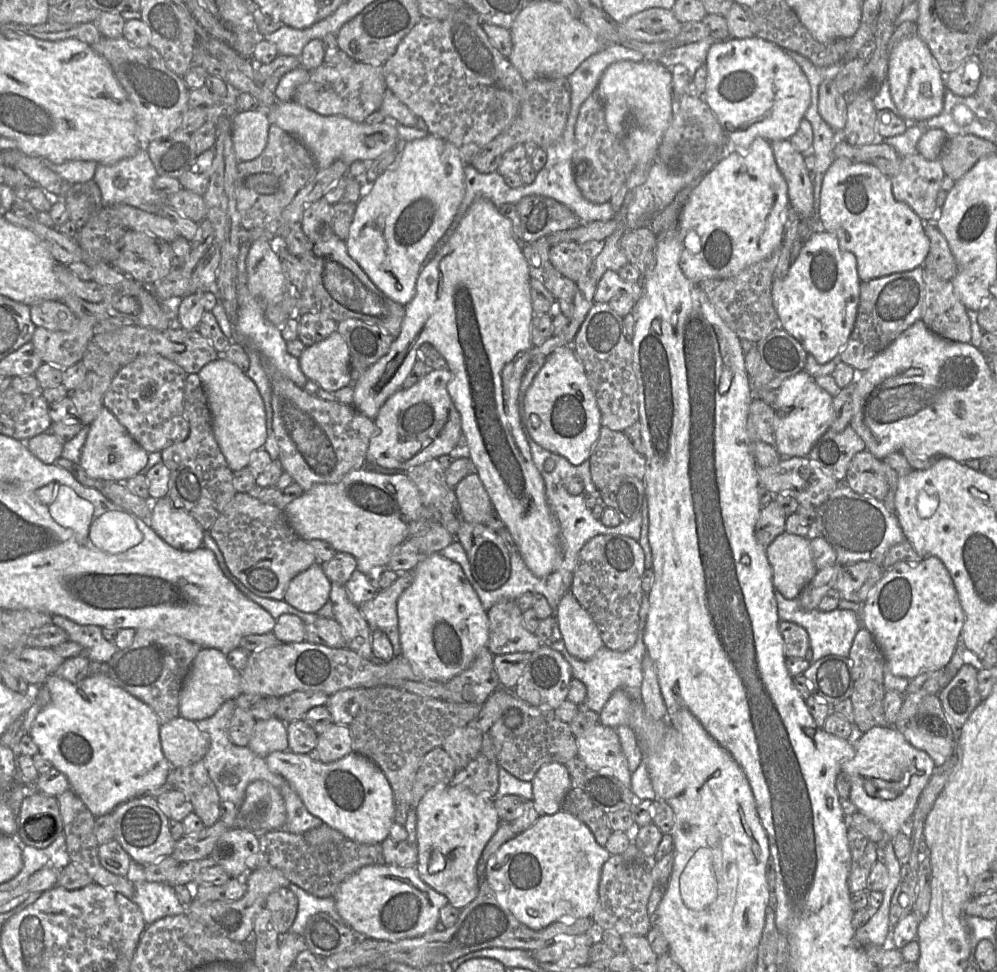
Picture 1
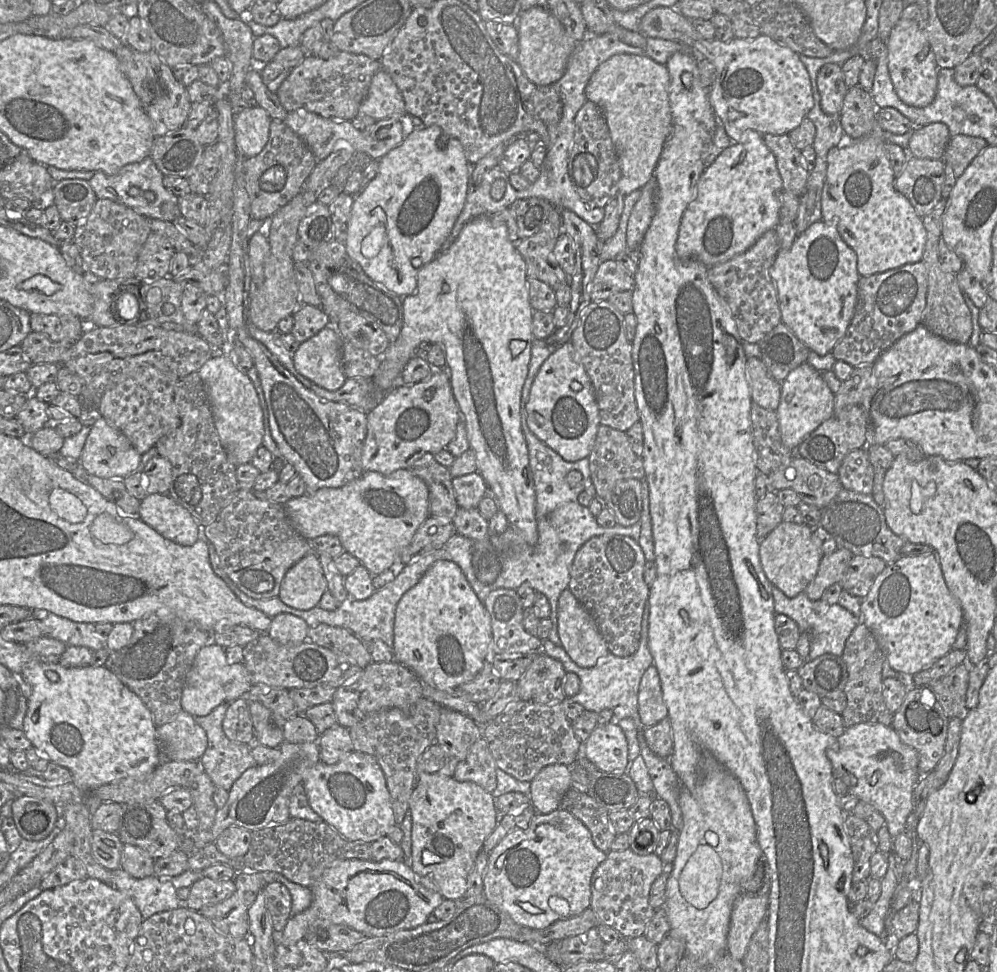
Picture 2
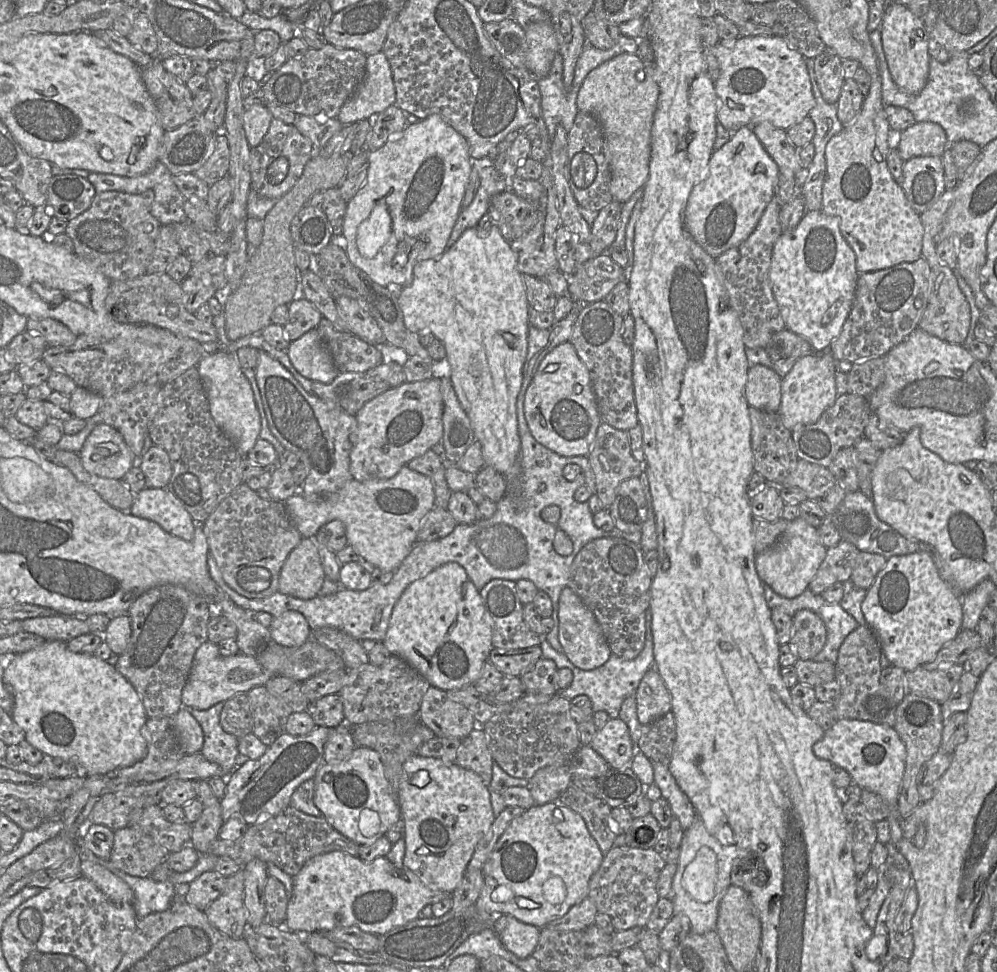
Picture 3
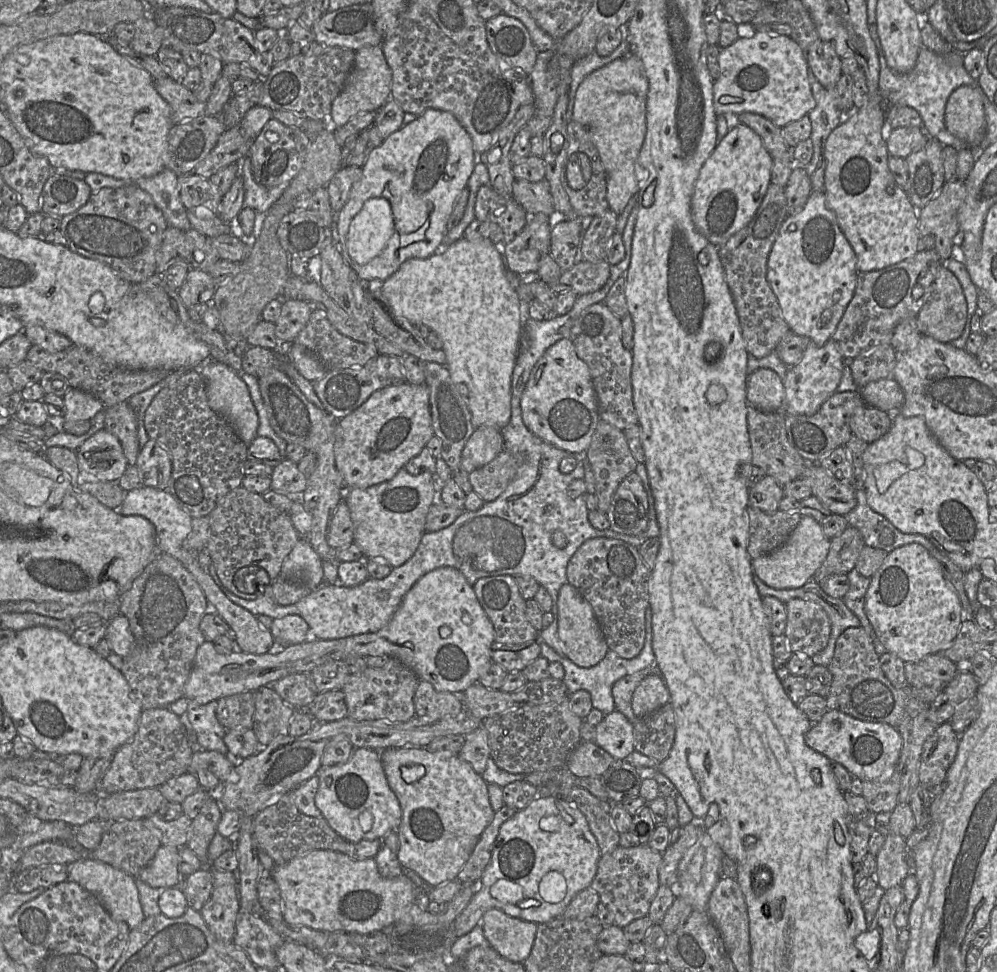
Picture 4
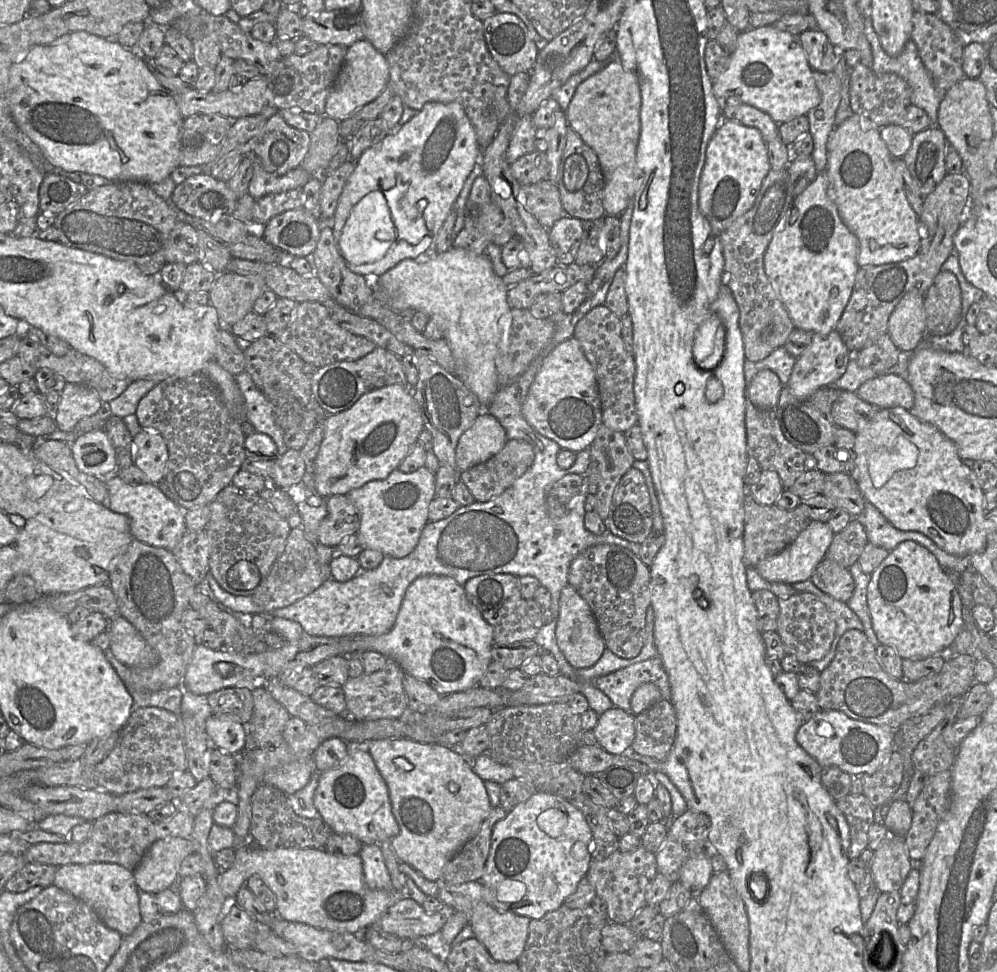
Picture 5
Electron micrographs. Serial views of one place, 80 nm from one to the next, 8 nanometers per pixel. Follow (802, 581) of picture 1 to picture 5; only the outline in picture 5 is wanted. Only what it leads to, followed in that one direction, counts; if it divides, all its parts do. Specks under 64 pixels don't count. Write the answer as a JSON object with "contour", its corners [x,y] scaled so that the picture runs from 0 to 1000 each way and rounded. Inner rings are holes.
{"contour":[[[813,535],[799,553],[782,569],[760,579],[757,584],[771,599],[799,600],[811,597],[820,580],[828,574],[837,548],[829,537]]]}

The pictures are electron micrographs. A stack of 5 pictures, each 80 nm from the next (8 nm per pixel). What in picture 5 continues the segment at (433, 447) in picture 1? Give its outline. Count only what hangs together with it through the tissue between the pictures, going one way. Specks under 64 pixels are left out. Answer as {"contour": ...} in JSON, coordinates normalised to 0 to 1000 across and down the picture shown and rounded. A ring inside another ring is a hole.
{"contour":[[[394,395],[363,406],[350,421],[330,427],[325,433],[325,450],[314,478],[317,506],[324,511],[347,509],[371,495],[387,493],[399,481],[424,442],[422,420],[404,397]]]}

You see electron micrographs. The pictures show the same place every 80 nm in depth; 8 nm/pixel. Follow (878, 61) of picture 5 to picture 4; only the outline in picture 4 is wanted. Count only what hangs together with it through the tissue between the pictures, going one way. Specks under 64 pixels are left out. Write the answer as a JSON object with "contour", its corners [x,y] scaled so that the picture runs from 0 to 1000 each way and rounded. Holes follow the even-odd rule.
{"contour":[[[872,26],[871,30],[882,59],[882,92],[887,104],[892,109],[917,111],[925,121],[927,135],[946,150],[955,150],[961,155],[971,151],[950,134],[947,124],[948,110],[953,97],[963,88],[980,87],[980,83],[967,69],[967,55],[955,49],[952,55],[941,57],[925,46],[917,70],[911,75],[899,75],[890,66],[879,26]]]}

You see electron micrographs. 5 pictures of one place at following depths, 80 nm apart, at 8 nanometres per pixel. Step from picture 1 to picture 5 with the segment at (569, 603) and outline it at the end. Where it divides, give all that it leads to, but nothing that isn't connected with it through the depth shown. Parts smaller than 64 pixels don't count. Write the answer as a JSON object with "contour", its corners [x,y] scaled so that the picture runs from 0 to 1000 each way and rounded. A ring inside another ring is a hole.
{"contour":[[[571,601],[564,606],[562,611],[561,633],[557,652],[561,668],[569,681],[578,689],[594,686],[608,668],[591,622]]]}

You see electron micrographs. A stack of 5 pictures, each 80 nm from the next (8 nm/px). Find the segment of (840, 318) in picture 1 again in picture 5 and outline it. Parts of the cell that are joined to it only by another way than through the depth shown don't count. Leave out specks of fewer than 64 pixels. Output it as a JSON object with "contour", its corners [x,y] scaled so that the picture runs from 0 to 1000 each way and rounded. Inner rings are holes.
{"contour":[[[822,177],[799,203],[788,218],[787,229],[775,242],[766,261],[766,277],[785,311],[797,337],[829,346],[838,338],[855,302],[861,281],[861,245],[845,227],[840,213],[830,201],[829,178]]]}

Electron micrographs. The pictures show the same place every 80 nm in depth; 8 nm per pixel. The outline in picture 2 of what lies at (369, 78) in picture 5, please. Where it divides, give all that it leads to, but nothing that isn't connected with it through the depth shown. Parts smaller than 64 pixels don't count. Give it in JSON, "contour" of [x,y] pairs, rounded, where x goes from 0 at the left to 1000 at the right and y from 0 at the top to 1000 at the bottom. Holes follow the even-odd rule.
{"contour":[[[383,70],[374,78],[357,121],[371,119],[379,124],[406,118],[408,114],[404,99],[392,78]]]}

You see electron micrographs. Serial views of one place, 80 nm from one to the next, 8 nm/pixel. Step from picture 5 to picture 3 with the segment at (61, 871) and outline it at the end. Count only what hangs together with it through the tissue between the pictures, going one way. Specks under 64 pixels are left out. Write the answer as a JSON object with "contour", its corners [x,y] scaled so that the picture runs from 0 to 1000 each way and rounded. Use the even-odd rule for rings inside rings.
{"contour":[[[86,885],[81,887],[82,901],[92,906],[111,927],[133,932],[134,918],[121,903],[104,891]]]}

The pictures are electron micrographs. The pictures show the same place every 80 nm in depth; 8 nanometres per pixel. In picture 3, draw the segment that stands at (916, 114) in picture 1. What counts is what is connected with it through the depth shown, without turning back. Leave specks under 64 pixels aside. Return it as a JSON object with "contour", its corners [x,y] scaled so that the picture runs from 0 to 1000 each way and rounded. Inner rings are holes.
{"contour":[[[891,2],[886,12],[883,34],[892,74],[897,85],[909,97],[923,96],[931,82],[934,61],[926,21],[919,17],[910,6]]]}

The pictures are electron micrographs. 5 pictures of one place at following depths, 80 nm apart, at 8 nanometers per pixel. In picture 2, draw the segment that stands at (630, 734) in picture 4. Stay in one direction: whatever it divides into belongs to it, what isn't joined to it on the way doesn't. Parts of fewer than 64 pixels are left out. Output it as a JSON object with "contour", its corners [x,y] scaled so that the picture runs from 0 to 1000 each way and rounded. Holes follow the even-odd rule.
{"contour":[[[618,742],[599,746],[583,775],[603,793],[625,795],[630,787],[630,763]]]}

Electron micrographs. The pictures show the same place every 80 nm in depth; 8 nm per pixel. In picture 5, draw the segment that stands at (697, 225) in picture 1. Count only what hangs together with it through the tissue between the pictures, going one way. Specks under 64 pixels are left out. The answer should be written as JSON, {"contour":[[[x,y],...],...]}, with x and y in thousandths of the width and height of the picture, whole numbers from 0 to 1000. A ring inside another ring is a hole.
{"contour":[[[724,123],[708,153],[708,165],[700,192],[700,212],[711,227],[716,242],[722,242],[737,225],[752,216],[762,198],[765,185],[773,175],[770,155],[762,135],[733,123]]]}

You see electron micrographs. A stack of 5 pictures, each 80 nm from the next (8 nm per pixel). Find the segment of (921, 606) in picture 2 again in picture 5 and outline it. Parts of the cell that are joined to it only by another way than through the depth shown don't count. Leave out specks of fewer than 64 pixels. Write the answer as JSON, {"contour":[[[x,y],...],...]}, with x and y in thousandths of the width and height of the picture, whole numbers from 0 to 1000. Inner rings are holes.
{"contour":[[[916,556],[904,558],[875,588],[870,604],[870,621],[882,660],[895,666],[905,678],[923,679],[951,671],[967,642],[961,603],[954,598],[937,571]]]}

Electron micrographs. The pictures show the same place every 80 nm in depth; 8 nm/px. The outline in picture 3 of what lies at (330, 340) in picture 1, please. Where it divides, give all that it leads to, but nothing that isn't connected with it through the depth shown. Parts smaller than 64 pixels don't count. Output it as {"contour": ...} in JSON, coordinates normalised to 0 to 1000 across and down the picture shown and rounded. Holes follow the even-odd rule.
{"contour":[[[318,337],[291,352],[288,365],[296,381],[312,392],[330,395],[340,385]]]}

